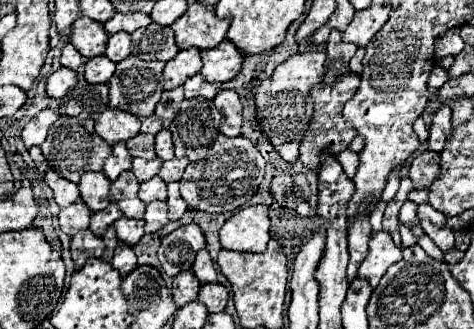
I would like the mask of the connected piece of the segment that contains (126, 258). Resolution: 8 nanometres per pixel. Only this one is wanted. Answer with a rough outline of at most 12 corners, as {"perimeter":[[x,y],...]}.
{"perimeter":[[119,243],[111,265],[125,277],[137,267],[127,243]]}

